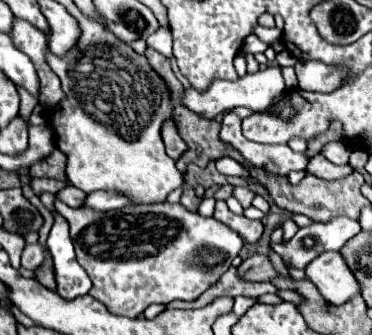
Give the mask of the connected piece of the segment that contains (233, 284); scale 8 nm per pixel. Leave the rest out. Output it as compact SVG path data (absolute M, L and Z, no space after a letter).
M231 267L219 281L217 285L213 285L211 289L207 289L201 297L197 297L195 301L171 301L165 307L171 309L199 309L205 307L207 303L215 301L217 297L237 297L237 295L245 295L245 297L261 297L265 293L277 293L277 287L271 283L251 283L251 281L243 281L235 267Z

